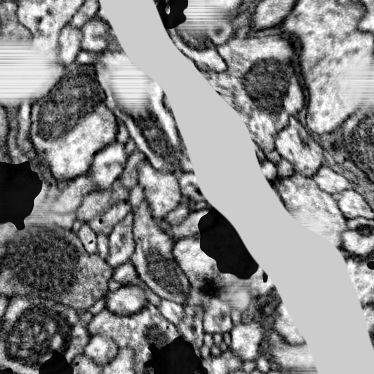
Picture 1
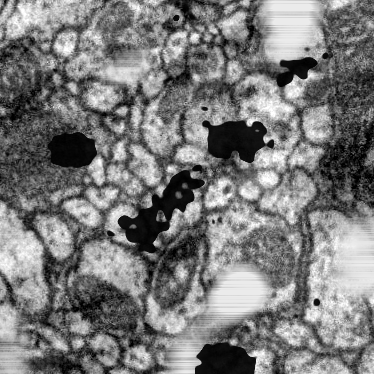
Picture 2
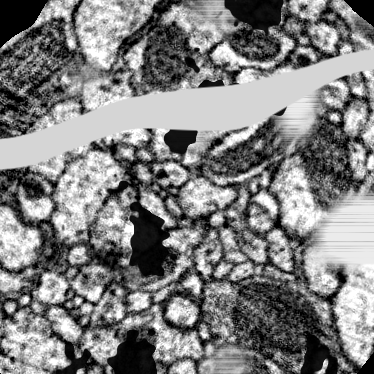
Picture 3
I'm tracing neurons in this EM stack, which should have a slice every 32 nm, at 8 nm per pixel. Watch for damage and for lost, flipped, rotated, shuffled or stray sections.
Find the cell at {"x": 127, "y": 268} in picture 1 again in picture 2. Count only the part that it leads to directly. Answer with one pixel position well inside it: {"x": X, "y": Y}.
{"x": 119, "y": 128}

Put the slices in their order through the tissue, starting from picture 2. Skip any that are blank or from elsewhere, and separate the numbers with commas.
2, 3, 1

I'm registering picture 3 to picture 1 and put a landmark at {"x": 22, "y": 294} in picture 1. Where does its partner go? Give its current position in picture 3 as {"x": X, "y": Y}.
{"x": 276, "y": 357}

